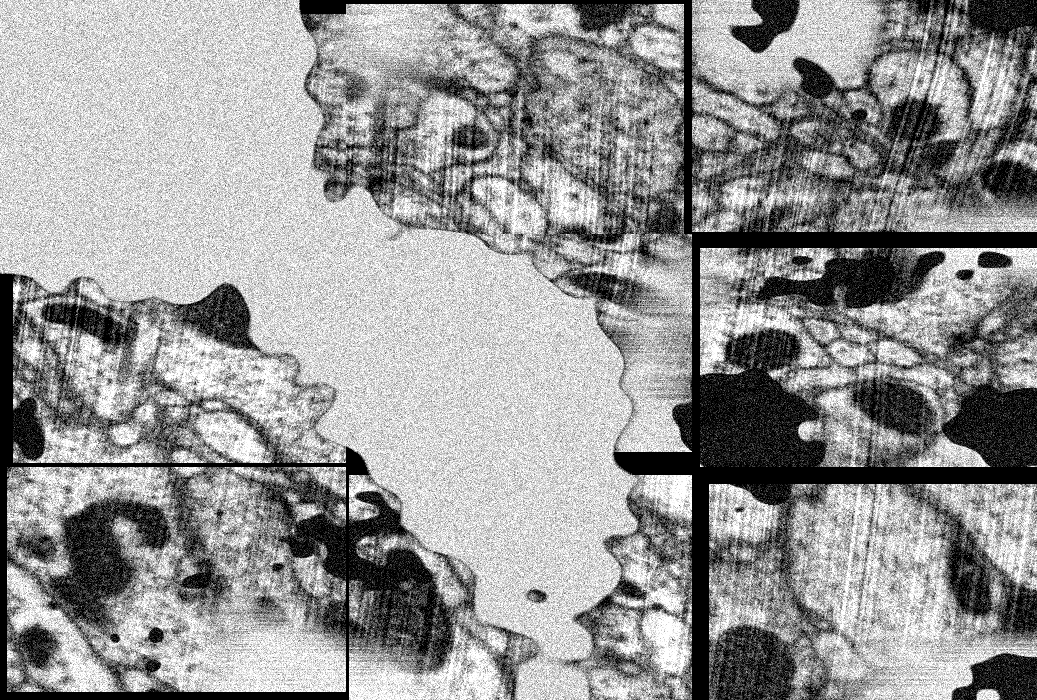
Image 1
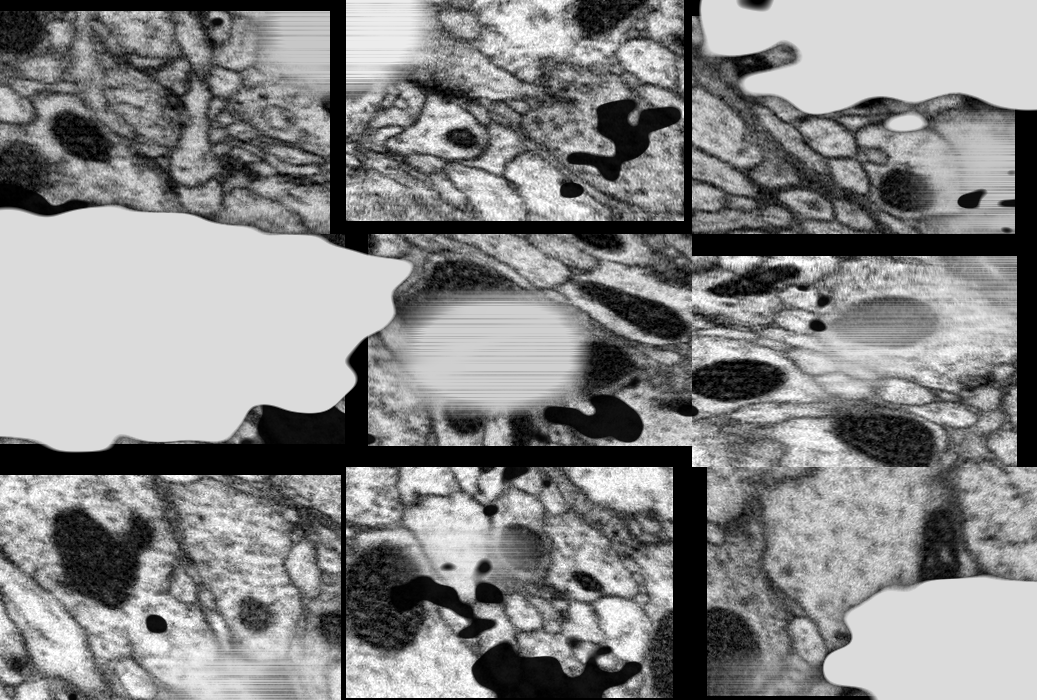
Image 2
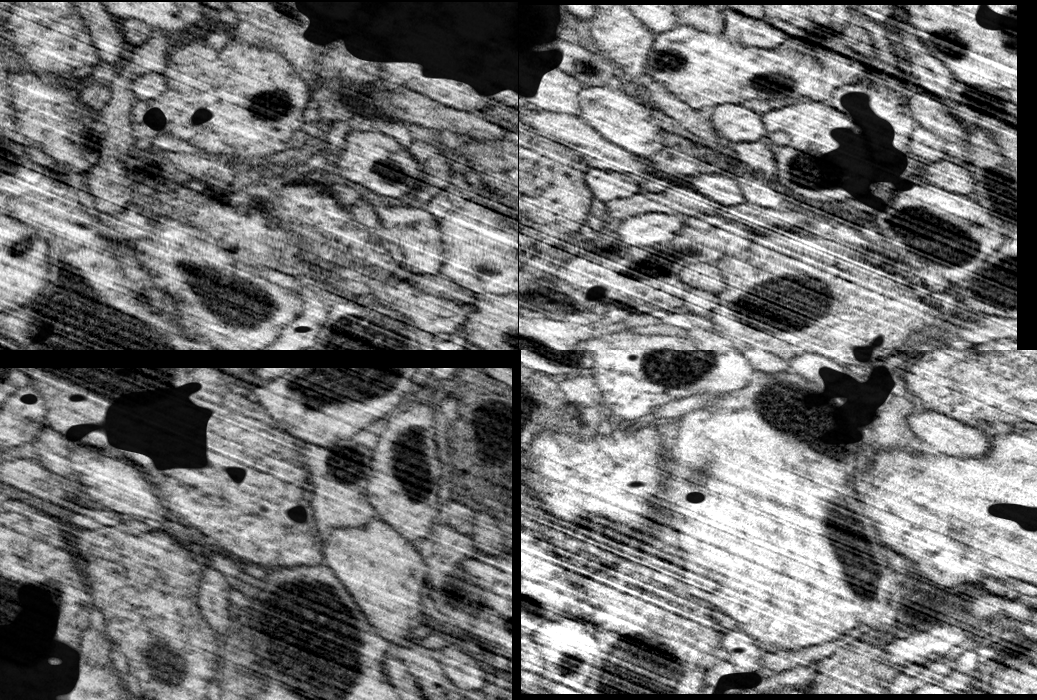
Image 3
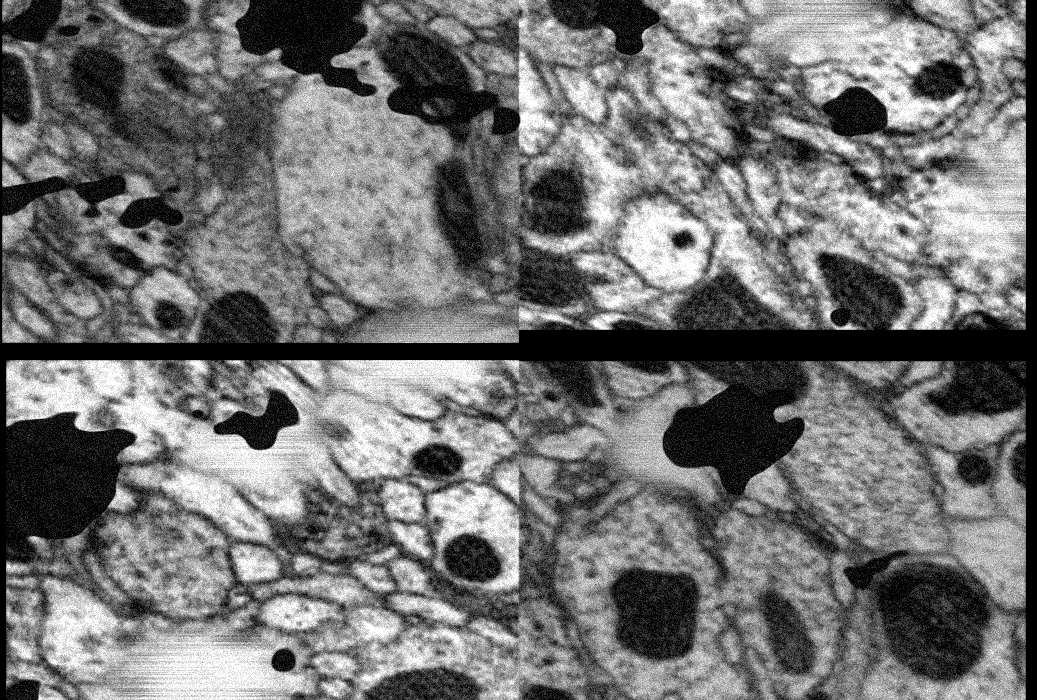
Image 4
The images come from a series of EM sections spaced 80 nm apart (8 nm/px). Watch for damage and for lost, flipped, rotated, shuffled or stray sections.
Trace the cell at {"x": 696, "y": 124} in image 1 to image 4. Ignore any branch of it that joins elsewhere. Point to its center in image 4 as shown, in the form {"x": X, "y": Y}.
{"x": 250, "y": 565}

